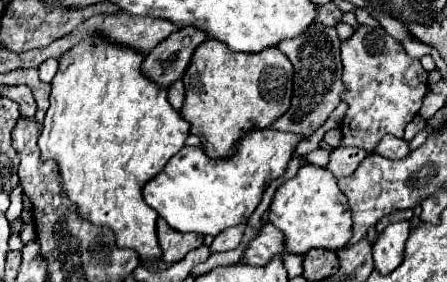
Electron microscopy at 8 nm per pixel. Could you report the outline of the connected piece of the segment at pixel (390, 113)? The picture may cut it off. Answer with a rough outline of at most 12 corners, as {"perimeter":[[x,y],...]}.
{"perimeter":[[385,29],[341,43],[341,145],[403,137],[427,71]]}

